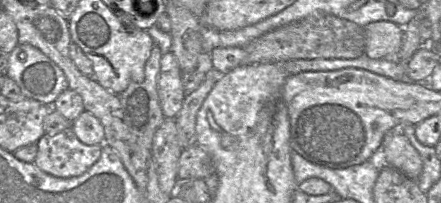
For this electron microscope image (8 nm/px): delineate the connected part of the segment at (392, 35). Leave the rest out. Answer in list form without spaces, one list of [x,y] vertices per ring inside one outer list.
[[[377,21],[364,28],[365,53],[372,59],[394,56],[402,45],[402,29],[390,21]]]

